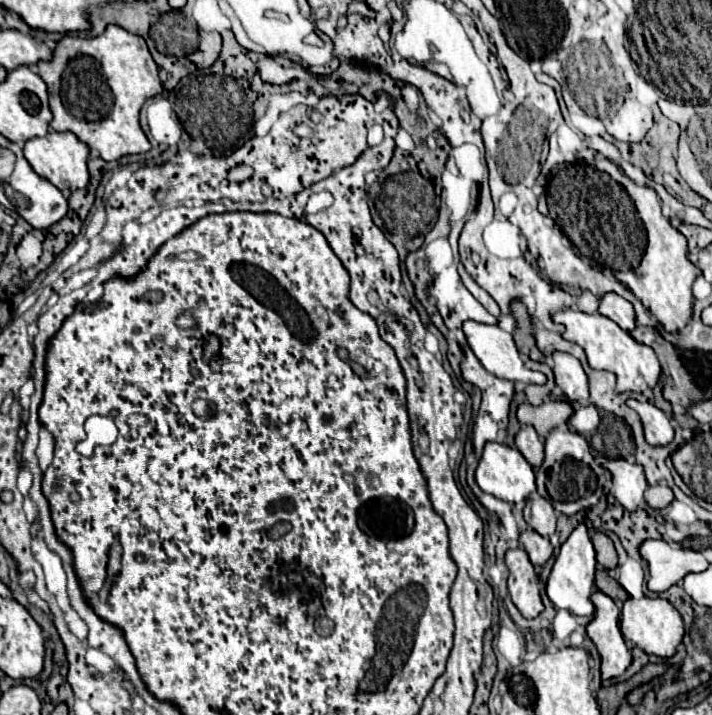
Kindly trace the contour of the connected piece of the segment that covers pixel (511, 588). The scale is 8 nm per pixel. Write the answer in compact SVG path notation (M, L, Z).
M524 548L508 550L506 566L510 570L508 592L510 592L514 606L520 610L520 614L524 618L536 618L544 610L544 604L540 598L536 572L534 572L534 566L532 566L526 550Z

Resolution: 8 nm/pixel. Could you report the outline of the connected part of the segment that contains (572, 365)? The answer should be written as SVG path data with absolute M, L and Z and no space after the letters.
M554 352L554 380L556 386L570 398L572 404L588 404L588 378L582 370L582 364L564 352Z

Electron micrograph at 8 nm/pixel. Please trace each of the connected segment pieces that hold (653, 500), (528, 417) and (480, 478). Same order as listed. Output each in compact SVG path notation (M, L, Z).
M648 486L644 492L644 500L652 508L666 508L674 500L674 494L668 486Z
M546 400L540 406L520 404L516 412L518 422L534 426L540 436L546 436L552 428L566 424L570 414L572 414L572 406L568 402L558 402L558 400Z
M488 442L484 446L484 454L482 454L480 464L476 468L476 482L484 492L488 492L504 502L522 502L528 498L528 494L536 492L534 480L536 478L534 478L532 466L524 460L524 456L516 448L502 446L496 442Z

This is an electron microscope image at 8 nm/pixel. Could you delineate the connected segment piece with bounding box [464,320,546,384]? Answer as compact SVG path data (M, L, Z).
M468 320L464 322L464 336L480 364L490 374L524 384L546 382L546 376L542 372L532 372L522 364L520 352L516 350L510 332L504 332L498 326Z

